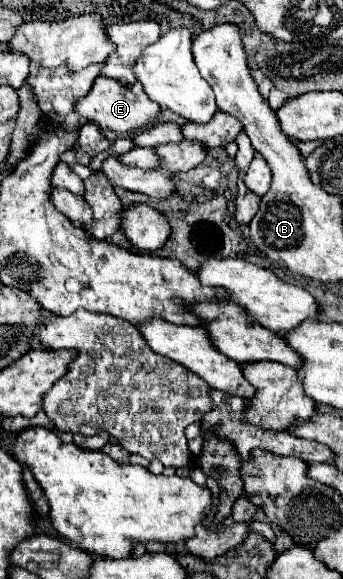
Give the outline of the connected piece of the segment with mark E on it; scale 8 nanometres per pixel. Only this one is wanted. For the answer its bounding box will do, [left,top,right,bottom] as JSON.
[75,76,161,132]

